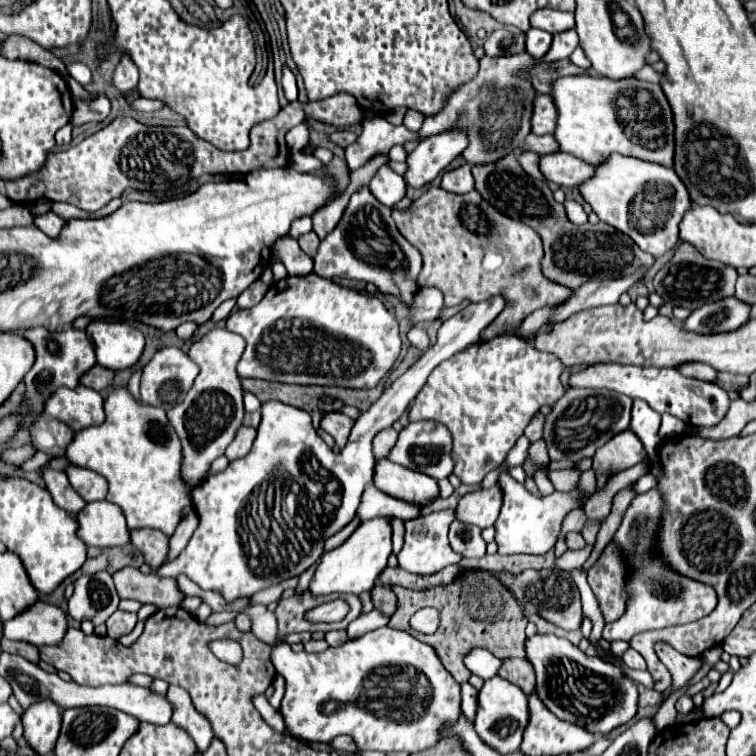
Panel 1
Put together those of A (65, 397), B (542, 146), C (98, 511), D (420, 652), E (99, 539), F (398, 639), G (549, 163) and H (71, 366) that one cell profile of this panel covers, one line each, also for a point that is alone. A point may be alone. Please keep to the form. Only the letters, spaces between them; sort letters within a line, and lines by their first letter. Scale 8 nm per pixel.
A
B
C E
D F
G
H

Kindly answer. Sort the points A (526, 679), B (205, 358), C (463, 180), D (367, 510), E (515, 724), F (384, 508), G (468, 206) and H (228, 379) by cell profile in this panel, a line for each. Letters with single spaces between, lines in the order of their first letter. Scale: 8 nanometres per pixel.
A
B H
C
D F
E
G

